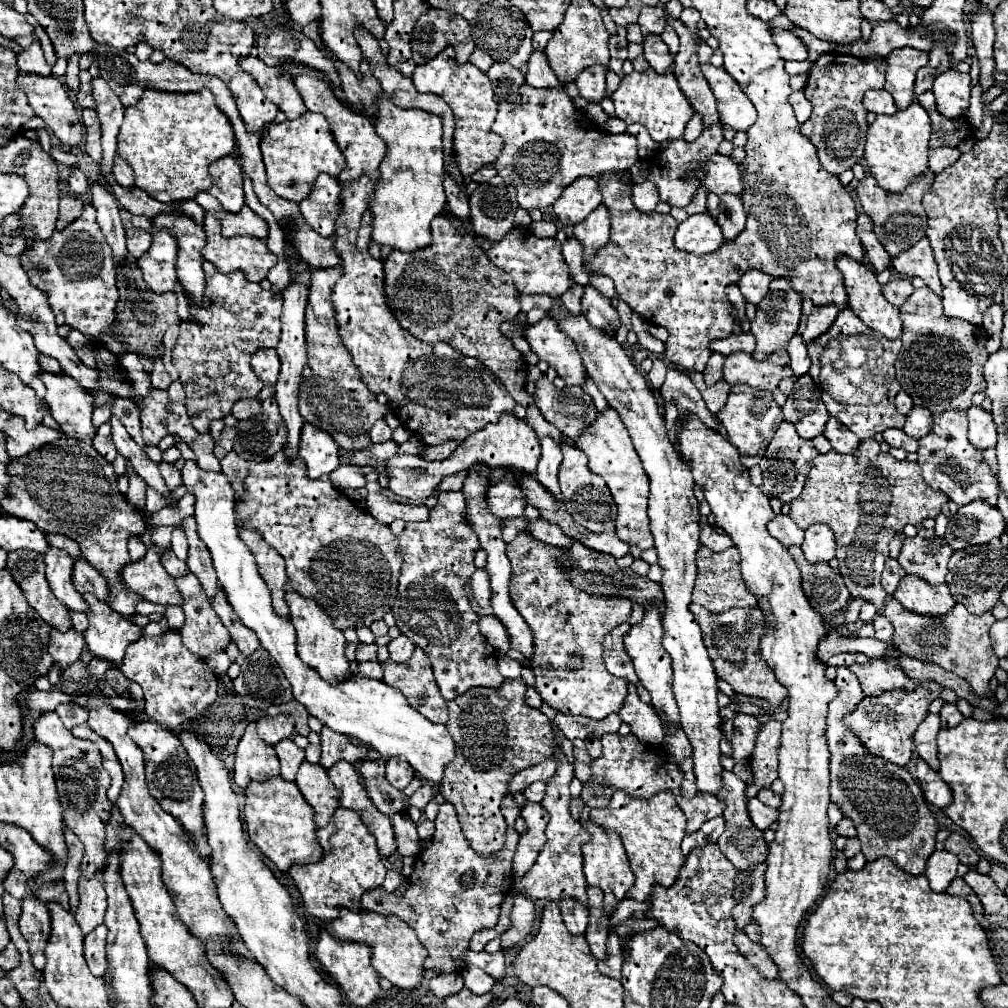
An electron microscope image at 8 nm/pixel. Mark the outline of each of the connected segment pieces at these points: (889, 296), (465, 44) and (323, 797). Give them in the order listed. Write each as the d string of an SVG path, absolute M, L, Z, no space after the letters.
M893 277L889 283L881 287L881 291L889 303L893 303L895 307L901 307L907 301L907 297L915 291L915 287L911 285L909 277Z
M429 9L425 11L413 29L411 37L411 51L413 61L425 63L433 59L439 51L443 51L447 45L455 47L457 51L457 63L467 63L469 55L475 51L475 43L471 37L471 27L461 15L451 15L441 9Z
M303 761L299 771L297 771L297 779L295 779L299 791L303 793L303 797L307 799L307 803L313 807L315 815L313 821L317 827L325 827L331 819L331 815L335 813L335 809L339 807L337 803L337 789L335 785L329 781L325 769L321 765Z

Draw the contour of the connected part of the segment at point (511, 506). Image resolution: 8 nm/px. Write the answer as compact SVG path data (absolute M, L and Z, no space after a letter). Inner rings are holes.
M505 477L487 491L485 505L495 517L503 519L503 517L521 517L527 501L521 489L509 477Z

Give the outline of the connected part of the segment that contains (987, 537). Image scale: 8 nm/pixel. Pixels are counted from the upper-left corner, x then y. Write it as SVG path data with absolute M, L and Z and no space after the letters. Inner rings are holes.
M973 501L951 517L947 527L947 543L953 549L965 549L969 545L989 543L993 537L1001 537L1005 531L1005 519L997 507L985 501Z

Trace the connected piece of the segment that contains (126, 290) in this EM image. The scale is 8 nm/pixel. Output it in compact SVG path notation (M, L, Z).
M127 257L117 265L117 287L119 287L117 319L115 319L111 331L101 335L101 343L117 357L121 357L127 351L135 351L135 353L141 353L145 359L151 359L155 365L157 389L167 389L171 385L171 377L165 371L165 365L159 357L159 343L161 343L163 333L171 325L181 323L181 317L177 315L177 293L157 295L155 291L149 291L147 283L143 281L141 269L133 257Z

